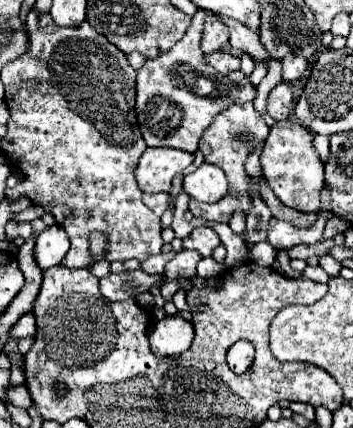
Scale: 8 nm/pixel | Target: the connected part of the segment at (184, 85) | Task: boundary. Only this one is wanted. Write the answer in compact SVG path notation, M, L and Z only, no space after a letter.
M200 9L186 35L164 55L148 59L142 69L138 69L136 81L136 115L142 131L142 139L148 147L174 147L188 153L198 149L198 141L212 119L232 103L252 101L256 87L244 77L242 71L220 75L204 63L204 53L200 51L202 41L204 11Z

